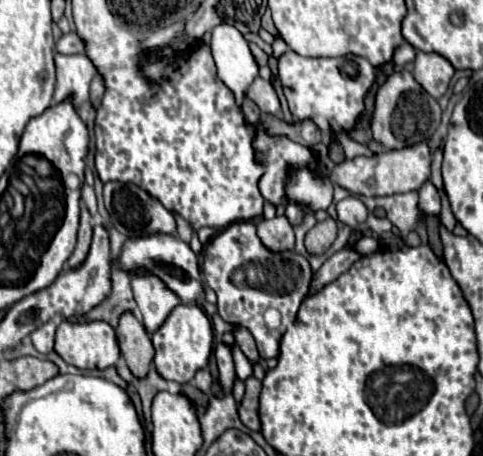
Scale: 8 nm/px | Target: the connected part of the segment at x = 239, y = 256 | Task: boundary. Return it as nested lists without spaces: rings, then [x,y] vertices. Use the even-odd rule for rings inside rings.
[[[238,221],[216,233],[202,253],[202,273],[206,283],[218,295],[218,315],[238,327],[246,327],[258,345],[262,359],[278,357],[280,339],[288,325],[294,323],[298,307],[306,297],[312,283],[312,269],[304,255],[296,251],[268,251],[258,239],[256,225],[250,221]],[[274,307],[282,315],[278,329],[268,329],[264,323],[264,311]]]

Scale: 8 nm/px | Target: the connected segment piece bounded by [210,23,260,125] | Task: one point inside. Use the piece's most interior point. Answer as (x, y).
(236, 67)

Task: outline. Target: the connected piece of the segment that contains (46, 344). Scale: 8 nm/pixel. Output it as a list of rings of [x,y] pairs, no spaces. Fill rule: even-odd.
[[[56,315],[54,319],[46,321],[44,325],[40,325],[36,331],[30,333],[30,339],[34,343],[34,347],[40,351],[40,353],[50,353],[54,349],[54,331],[56,327],[62,321],[62,317]]]

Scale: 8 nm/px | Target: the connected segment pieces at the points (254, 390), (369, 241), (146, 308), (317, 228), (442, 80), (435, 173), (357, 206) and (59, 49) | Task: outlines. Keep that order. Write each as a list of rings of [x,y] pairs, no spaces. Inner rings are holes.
[[[248,377],[246,379],[246,395],[244,395],[242,405],[238,409],[238,415],[242,417],[242,423],[252,431],[260,431],[260,417],[258,417],[260,389],[262,389],[262,383],[254,377]]]
[[[362,237],[355,244],[355,249],[363,255],[370,255],[379,249],[379,241],[372,237]]]
[[[144,271],[132,277],[132,291],[142,315],[142,325],[150,335],[160,329],[170,311],[180,303],[158,277]]]
[[[332,217],[324,219],[322,223],[316,223],[306,233],[306,249],[308,249],[308,253],[312,253],[312,255],[324,253],[332,245],[332,241],[336,239],[336,233],[338,233],[338,227],[336,227],[336,221]]]
[[[416,51],[414,79],[422,85],[422,89],[428,95],[440,99],[446,93],[452,75],[454,75],[454,67],[442,55]]]
[[[438,148],[434,151],[434,155],[432,155],[432,177],[430,177],[430,181],[438,187],[438,189],[442,189],[442,149]]]
[[[354,195],[338,201],[336,203],[336,213],[338,213],[338,221],[342,221],[342,223],[346,223],[350,227],[356,227],[358,223],[364,223],[366,217],[368,217],[366,205]]]
[[[66,33],[58,39],[54,49],[56,49],[56,53],[62,53],[62,55],[82,53],[82,39],[78,37],[78,33]]]

